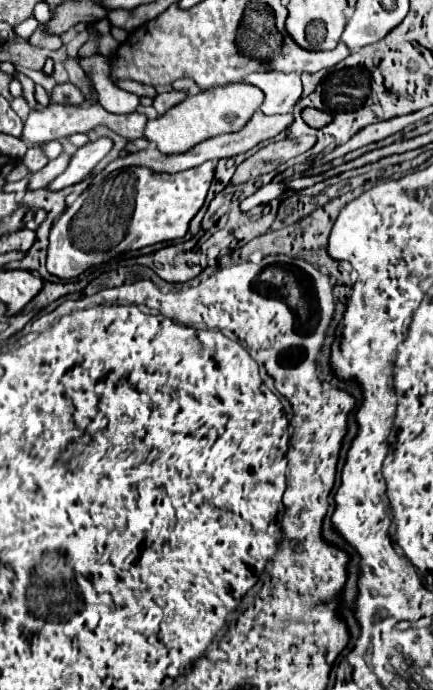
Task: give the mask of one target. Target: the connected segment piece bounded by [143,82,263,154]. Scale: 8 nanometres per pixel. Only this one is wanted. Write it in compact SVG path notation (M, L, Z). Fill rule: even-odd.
M243 82L227 84L223 88L201 90L199 94L181 100L175 108L171 108L171 112L165 112L163 116L149 120L147 128L143 130L143 136L149 142L155 142L161 154L183 154L207 138L237 132L241 126L249 122L249 118L259 110L261 104L263 92Z

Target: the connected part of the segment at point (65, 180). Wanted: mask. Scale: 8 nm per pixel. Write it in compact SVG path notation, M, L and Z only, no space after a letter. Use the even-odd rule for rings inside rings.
M99 138L95 142L85 144L83 148L75 150L71 154L69 166L55 180L51 180L51 184L47 184L47 188L51 188L51 190L63 190L67 186L73 186L73 184L85 180L91 174L91 170L97 166L97 162L111 148L113 148L113 142L109 138Z

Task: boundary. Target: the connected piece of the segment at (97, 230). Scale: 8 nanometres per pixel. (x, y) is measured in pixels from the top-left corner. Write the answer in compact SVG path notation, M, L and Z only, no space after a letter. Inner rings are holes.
M213 162L179 174L157 174L133 166L95 180L51 226L45 262L47 272L61 280L69 280L123 252L183 238L189 230L189 222L205 202L213 170Z

